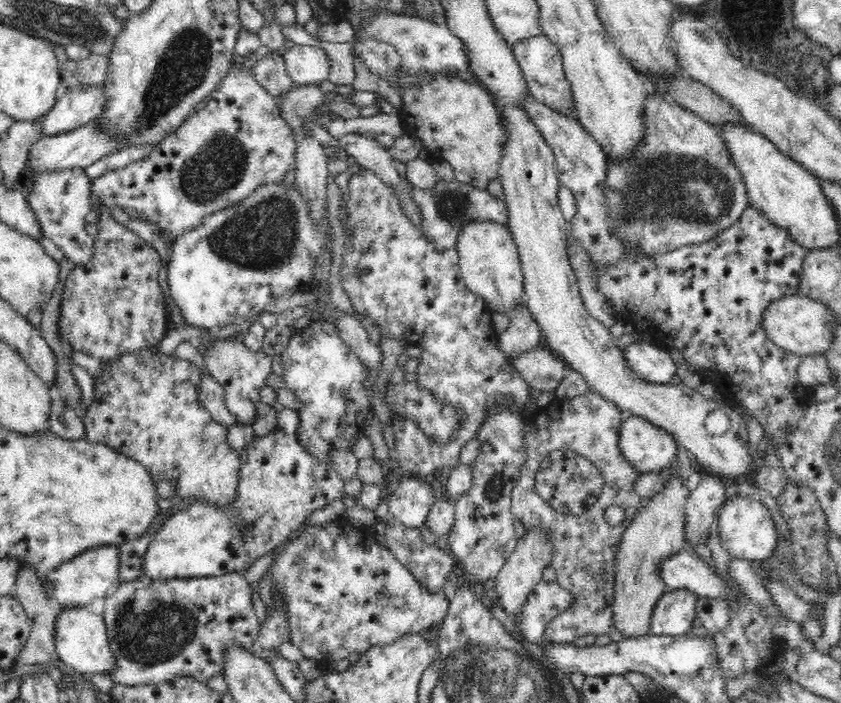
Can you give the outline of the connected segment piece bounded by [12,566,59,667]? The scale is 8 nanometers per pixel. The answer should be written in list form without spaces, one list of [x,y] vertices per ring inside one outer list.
[[[23,567],[18,571],[16,575],[16,582],[14,583],[13,595],[26,617],[30,619],[30,636],[28,638],[26,647],[19,653],[17,658],[17,666],[21,665],[33,665],[33,664],[50,664],[50,659],[58,659],[56,653],[56,618],[58,614],[50,608],[50,596],[44,590],[44,584],[38,578],[35,568]]]

